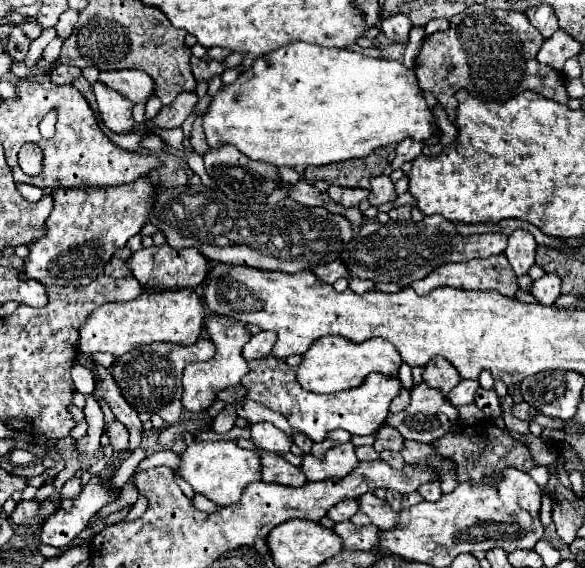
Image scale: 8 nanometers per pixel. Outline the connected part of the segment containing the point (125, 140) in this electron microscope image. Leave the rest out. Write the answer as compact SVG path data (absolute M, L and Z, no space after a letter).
M99 122L99 126L101 126L101 130L109 136L109 140L111 140L113 144L117 144L117 146L121 146L121 148L125 148L125 150L131 150L131 152L141 152L141 150L143 150L143 148L141 148L141 140L143 140L145 134L143 134L141 130L133 130L133 132L125 132L125 134L115 134L115 132L107 130L103 122Z

